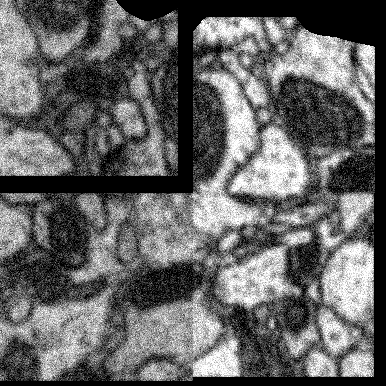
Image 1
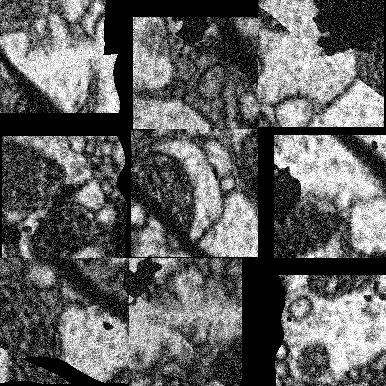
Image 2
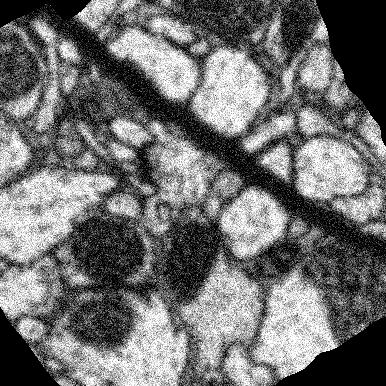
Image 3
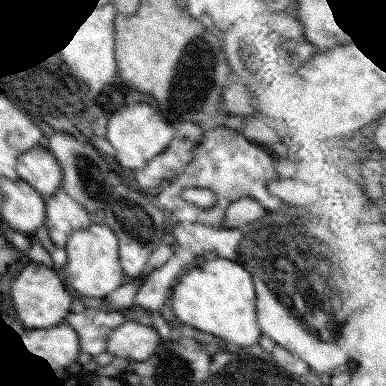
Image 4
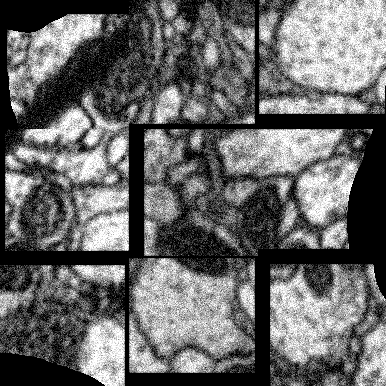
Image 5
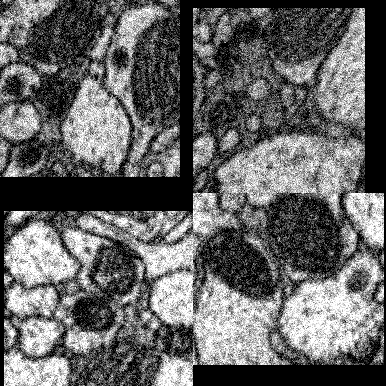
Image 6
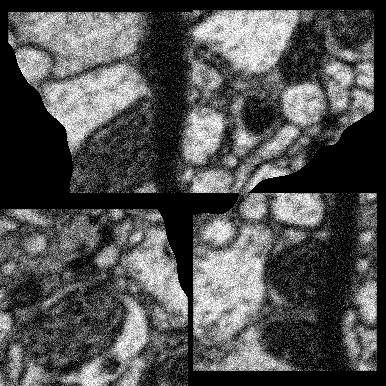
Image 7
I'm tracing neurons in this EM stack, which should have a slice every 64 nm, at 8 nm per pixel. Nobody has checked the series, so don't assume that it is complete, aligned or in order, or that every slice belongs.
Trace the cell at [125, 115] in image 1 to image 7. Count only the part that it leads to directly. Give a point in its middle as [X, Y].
[372, 299]

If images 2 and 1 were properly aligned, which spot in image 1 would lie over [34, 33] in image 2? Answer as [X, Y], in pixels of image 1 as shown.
[313, 233]

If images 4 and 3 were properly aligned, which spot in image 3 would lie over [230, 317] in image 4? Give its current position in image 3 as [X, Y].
[223, 86]

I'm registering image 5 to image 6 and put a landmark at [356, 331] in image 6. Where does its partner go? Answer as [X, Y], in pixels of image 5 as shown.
[327, 339]

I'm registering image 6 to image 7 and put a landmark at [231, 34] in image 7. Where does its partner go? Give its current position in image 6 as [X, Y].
[105, 154]

